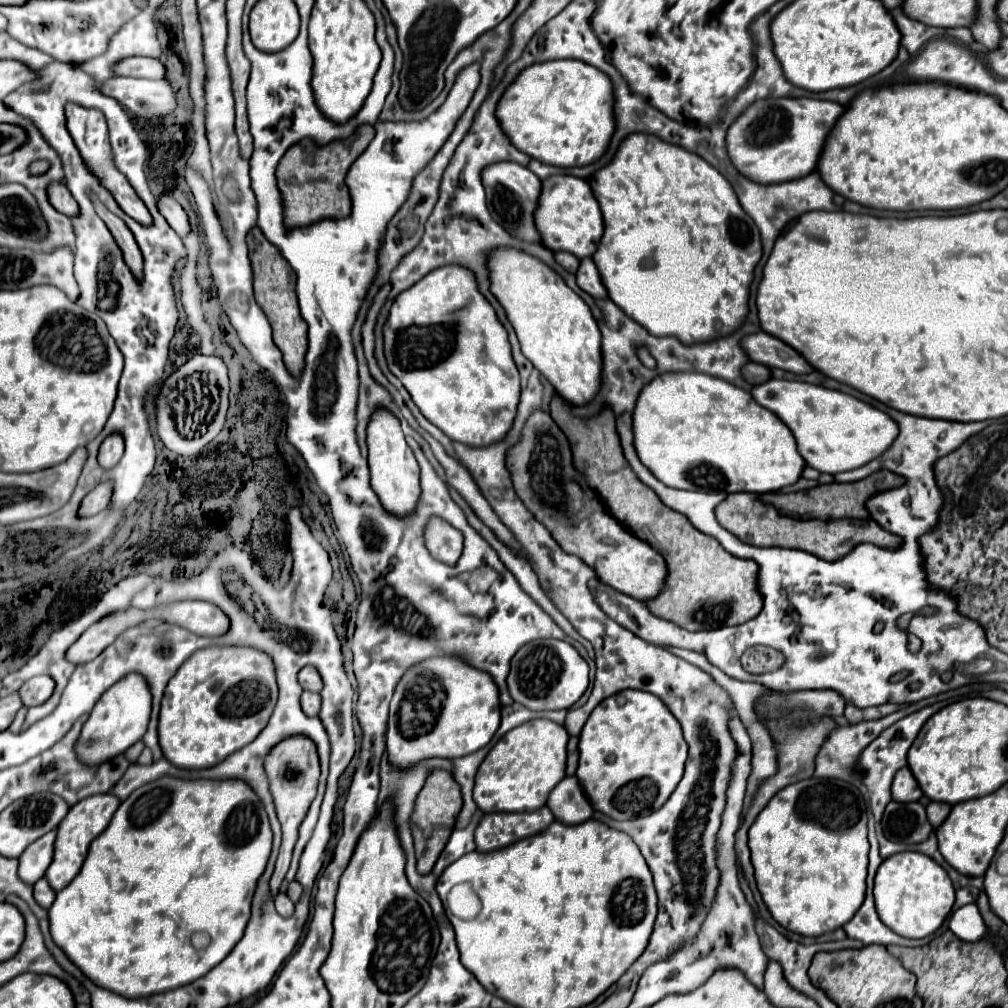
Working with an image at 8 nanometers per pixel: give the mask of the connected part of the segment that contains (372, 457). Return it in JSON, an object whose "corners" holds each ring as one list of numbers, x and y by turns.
{"corners":[[377,410,367,428,367,446,369,446,369,468,371,468,371,488,379,496,385,512,405,518,415,512,421,486,419,486,419,464,405,442,401,424,387,410]]}

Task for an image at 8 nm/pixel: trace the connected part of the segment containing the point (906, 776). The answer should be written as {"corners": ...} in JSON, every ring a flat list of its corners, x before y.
{"corners":[[901,768,895,774,891,792,893,792,893,800,895,802,917,802,923,796,923,792,917,786,917,780,913,778,913,774,911,774,909,768]]}

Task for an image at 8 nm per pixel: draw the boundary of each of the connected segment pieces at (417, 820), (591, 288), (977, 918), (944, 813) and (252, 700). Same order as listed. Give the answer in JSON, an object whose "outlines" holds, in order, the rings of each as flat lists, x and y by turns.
{"outlines":[[[437,770,433,772,423,790,419,792,417,804,415,804,415,812,411,816,411,830,413,830,413,838,415,838,415,852,417,852,417,872,419,874,429,874,439,858,439,854,443,852,449,834,455,828,455,818,459,814,463,806,461,800,461,788,459,784,453,780,451,774,447,774,445,770]],[[583,258,581,266,577,270,577,286,591,294,593,298,607,298,607,290,599,278,597,266,591,258]],[[965,904,953,912,949,920,949,930,965,942,977,942,987,936,985,922,975,904]],[[929,802,927,804,927,818,933,828,941,826,941,822,949,816,949,812,951,812,951,804,947,804,947,802]],[[209,646,193,652,181,664,165,688,159,716,159,744,165,758,181,768,211,768,229,754,241,750,257,738,269,722,277,702,275,662,269,654,249,646]]]}

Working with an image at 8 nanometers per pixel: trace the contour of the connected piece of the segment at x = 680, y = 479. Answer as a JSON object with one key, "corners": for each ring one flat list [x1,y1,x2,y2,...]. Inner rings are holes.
{"corners":[[665,372,665,374,659,374,657,378,653,378,653,382,649,382,641,390,641,394,637,396,637,402,635,402,635,410,633,410,633,442,635,442,635,450,637,450,637,456,641,458,643,466,649,466,651,474,657,480,665,482,665,486,683,488,683,490,705,490,705,492,725,492,725,494,731,494,731,492,753,492,753,494,777,492,783,486,797,482,801,476,801,470,805,468,805,462,799,458,797,444,795,444,791,430,783,422,779,422,779,418,773,412,759,406,751,398,751,394,745,392,743,388,737,388,725,380,719,380,719,378,713,378,707,374,697,374,697,372]]}

